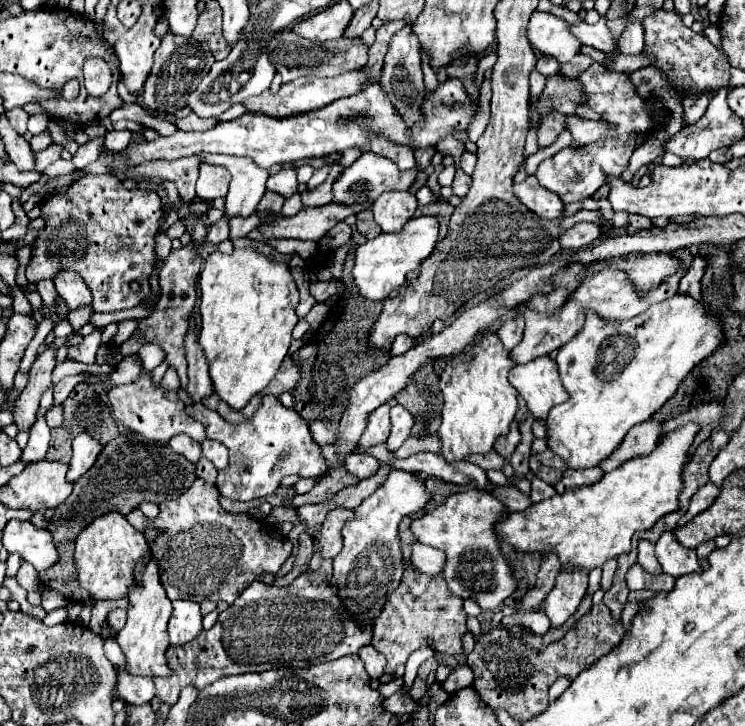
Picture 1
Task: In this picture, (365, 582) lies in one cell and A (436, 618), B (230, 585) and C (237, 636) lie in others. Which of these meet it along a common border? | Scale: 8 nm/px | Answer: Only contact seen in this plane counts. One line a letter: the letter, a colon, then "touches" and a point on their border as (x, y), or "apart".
A: touches (391, 593)
B: apart
C: touches (342, 600)

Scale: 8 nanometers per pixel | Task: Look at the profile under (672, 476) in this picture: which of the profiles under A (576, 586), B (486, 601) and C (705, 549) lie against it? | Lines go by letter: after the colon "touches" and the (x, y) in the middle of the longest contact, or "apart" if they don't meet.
A: touches (577, 569)
B: touches (495, 529)
C: apart

